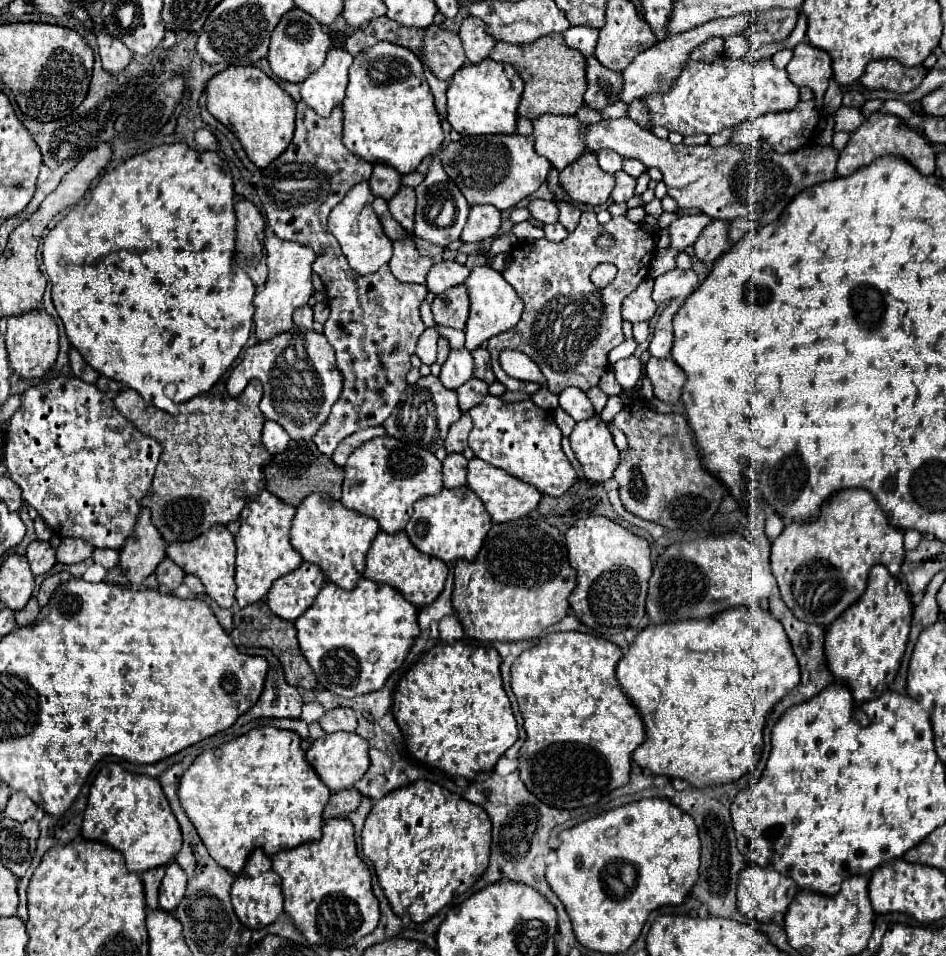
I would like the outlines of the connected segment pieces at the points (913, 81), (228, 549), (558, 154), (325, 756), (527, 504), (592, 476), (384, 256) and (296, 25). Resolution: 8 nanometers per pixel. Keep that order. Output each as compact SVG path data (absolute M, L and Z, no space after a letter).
M889 58L885 62L871 62L865 68L865 74L859 78L859 82L869 90L883 88L883 90L901 94L901 92L915 90L925 78L925 74L927 70L923 66L907 68L907 66L901 66L901 62L893 62Z
M217 524L211 526L209 532L197 536L191 542L175 542L169 544L165 554L177 562L187 574L195 574L199 576L199 580L205 586L205 594L215 600L221 608L231 608L235 602L235 542L233 542L233 534Z
M543 114L533 120L535 150L541 156L549 158L549 162L557 170L563 170L567 164L575 162L581 152L587 150L583 140L579 138L581 128L585 128L585 124L575 116Z
M335 732L335 734L325 734L317 738L309 750L305 752L309 764L315 768L319 778L327 784L331 792L337 790L347 790L351 788L369 768L369 754L367 754L367 742L355 734L355 732Z
M471 458L467 466L467 486L473 488L473 492L483 500L487 512L491 514L493 522L509 522L527 516L537 502L541 500L541 492L537 492L535 486L529 486L527 482L521 482L519 478L503 472L501 468L495 468L479 458Z
M593 414L593 418L585 422L577 422L569 440L591 482L607 482L613 476L619 462L619 450L613 444L609 424L603 422L599 414Z
M359 182L357 186L353 186L353 190L339 202L339 206L335 206L329 214L327 226L331 230L331 234L337 238L349 266L361 274L375 274L381 266L389 264L391 260L391 240L385 236L375 212L373 212L373 192L369 190L367 182Z
M293 8L279 20L279 26L271 34L267 62L277 78L301 84L311 72L315 72L325 62L325 54L329 48L331 48L331 38L329 34L325 34L323 26L317 24L317 20L311 18L311 14Z

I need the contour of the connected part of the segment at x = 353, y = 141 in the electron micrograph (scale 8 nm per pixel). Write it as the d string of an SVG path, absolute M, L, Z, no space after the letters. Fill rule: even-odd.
M379 42L355 56L349 68L347 96L343 100L343 142L361 160L371 164L393 166L399 174L415 172L425 156L433 156L439 150L443 142L441 120L435 112L435 100L417 54L413 54L405 46Z

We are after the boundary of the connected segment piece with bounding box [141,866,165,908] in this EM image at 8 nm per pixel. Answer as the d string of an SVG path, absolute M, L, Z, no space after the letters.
M165 866L147 870L147 872L141 874L141 880L143 880L143 886L145 886L145 896L147 896L147 906L149 908L157 908L157 890L159 890L159 884L163 880L163 874L165 874Z

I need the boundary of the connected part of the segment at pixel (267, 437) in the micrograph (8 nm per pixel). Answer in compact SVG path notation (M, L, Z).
M265 422L263 424L263 432L261 432L261 444L265 446L265 450L273 456L273 454L279 454L287 448L289 444L289 434L277 424L277 422Z

